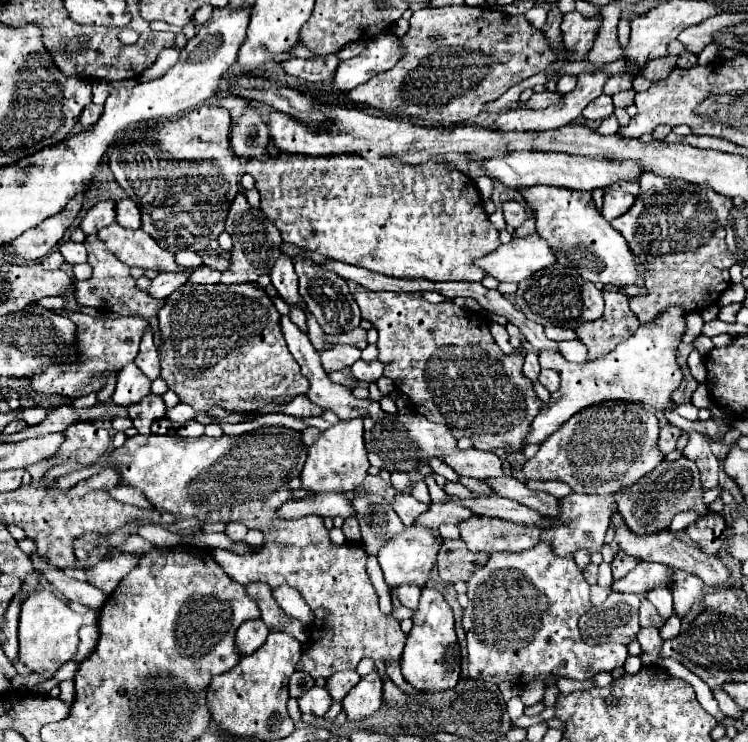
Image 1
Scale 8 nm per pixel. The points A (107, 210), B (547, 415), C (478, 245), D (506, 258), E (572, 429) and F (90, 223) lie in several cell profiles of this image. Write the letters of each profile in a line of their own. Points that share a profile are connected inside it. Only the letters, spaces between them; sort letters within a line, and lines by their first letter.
A F
B
C
D
E

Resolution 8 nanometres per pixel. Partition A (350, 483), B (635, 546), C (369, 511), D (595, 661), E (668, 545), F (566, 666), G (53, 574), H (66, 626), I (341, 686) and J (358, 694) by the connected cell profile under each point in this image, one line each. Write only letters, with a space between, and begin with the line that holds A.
A
B E
C
D F
G
H
I
J

